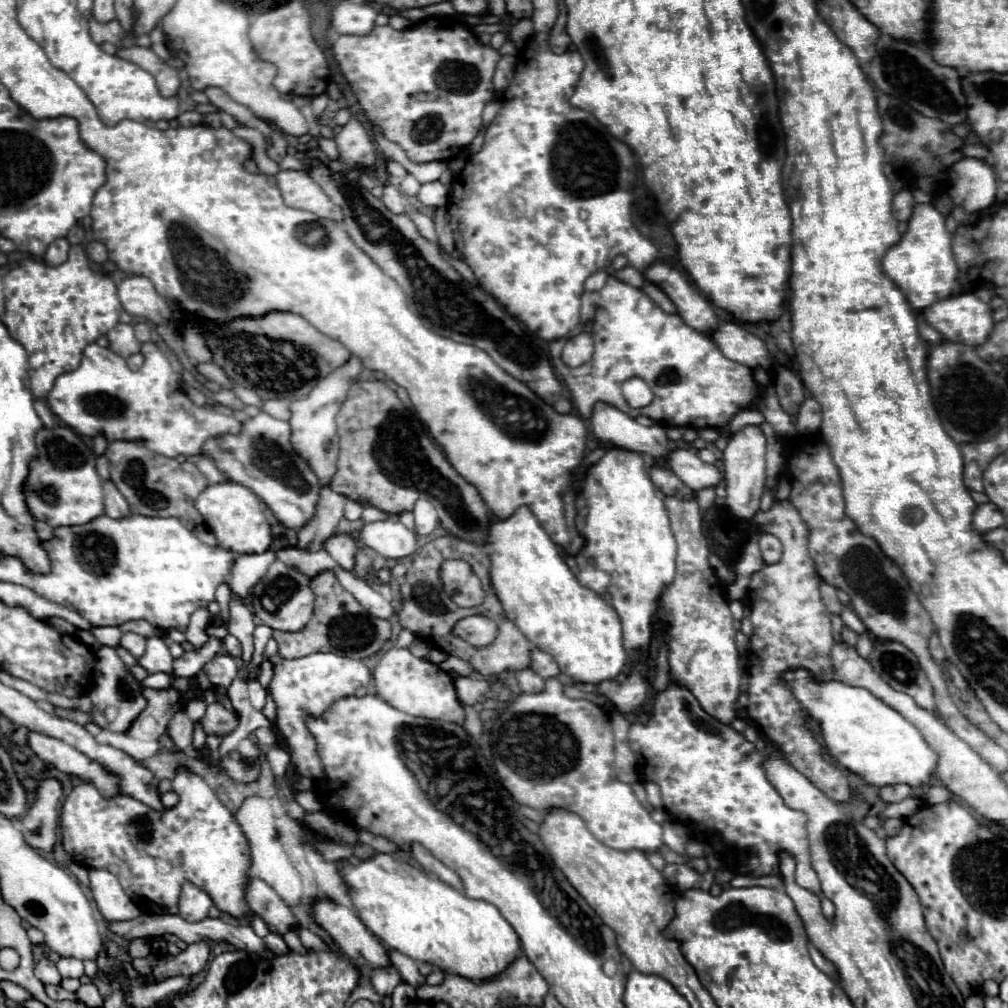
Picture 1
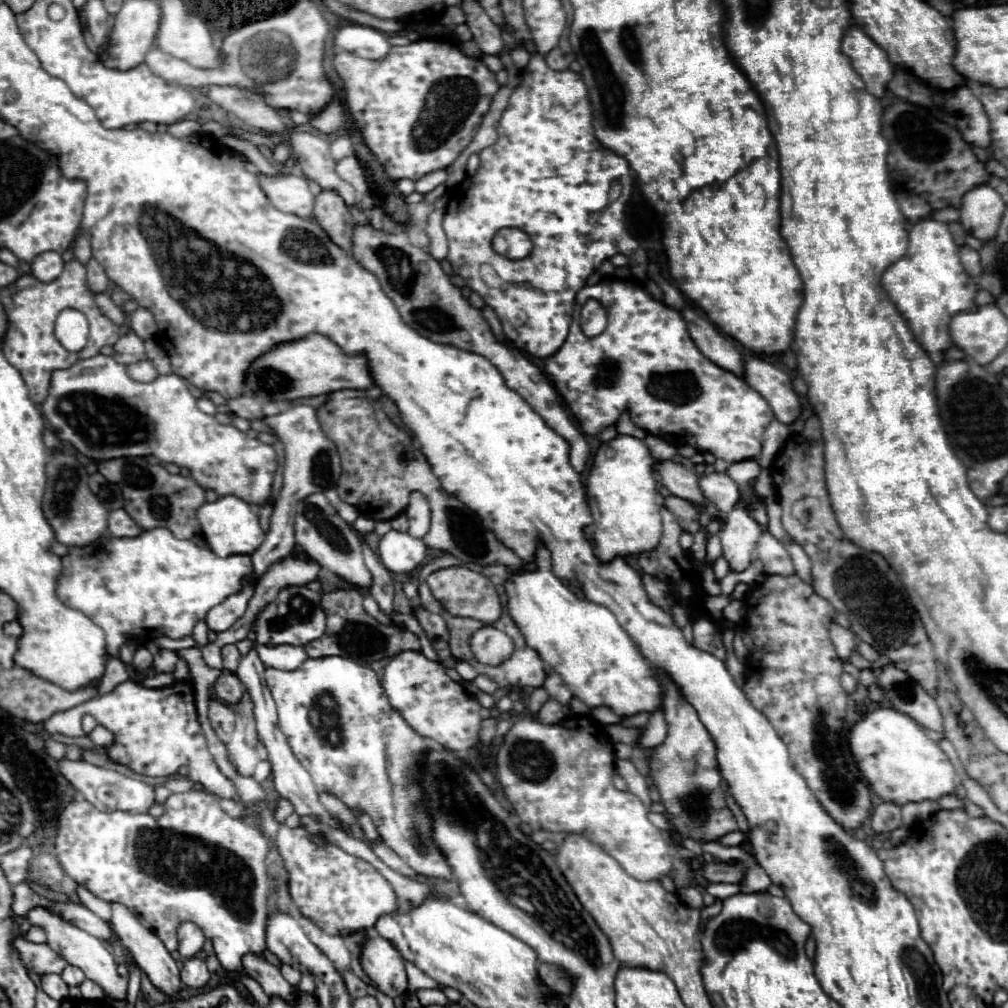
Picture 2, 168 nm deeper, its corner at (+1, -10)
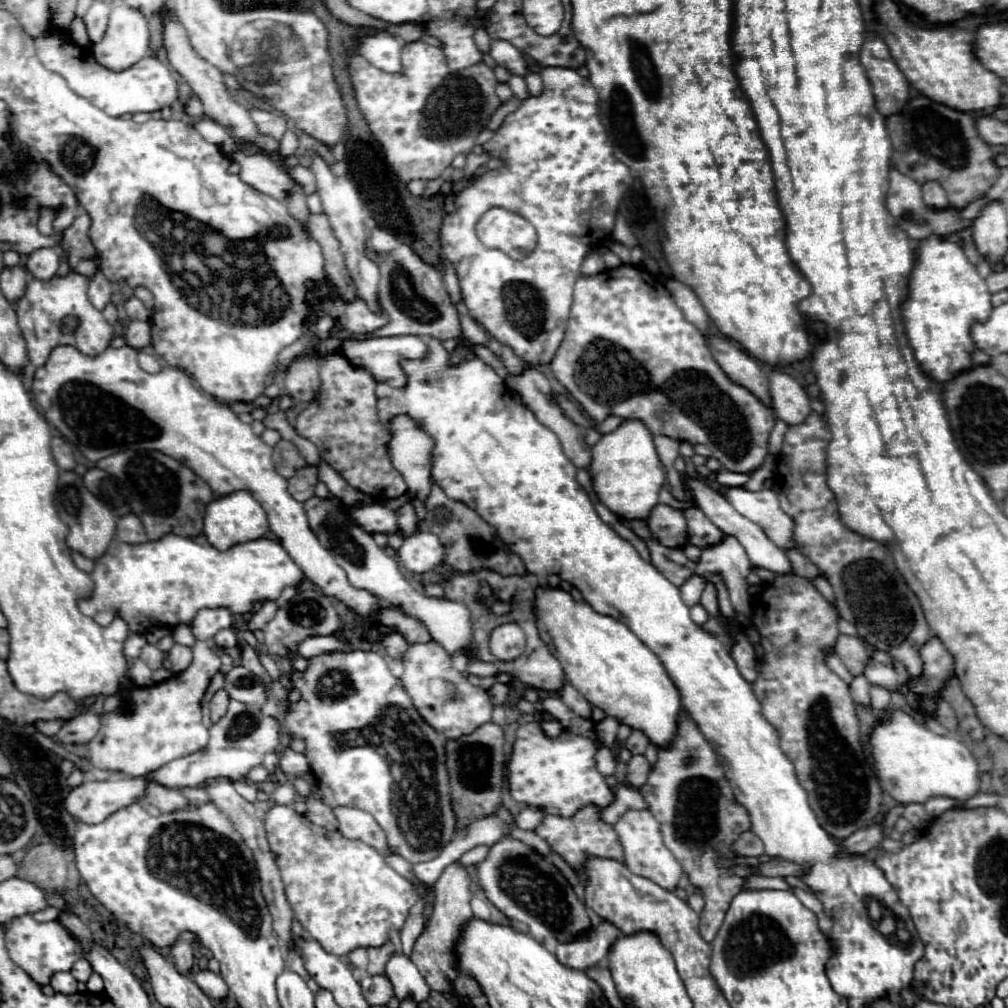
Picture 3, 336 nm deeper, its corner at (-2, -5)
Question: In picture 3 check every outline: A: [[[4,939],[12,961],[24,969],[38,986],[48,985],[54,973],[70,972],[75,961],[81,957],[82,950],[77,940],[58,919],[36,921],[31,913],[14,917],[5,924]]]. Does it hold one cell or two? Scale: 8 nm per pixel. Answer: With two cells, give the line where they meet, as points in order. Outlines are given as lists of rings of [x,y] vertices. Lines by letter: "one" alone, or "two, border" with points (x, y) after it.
A: one

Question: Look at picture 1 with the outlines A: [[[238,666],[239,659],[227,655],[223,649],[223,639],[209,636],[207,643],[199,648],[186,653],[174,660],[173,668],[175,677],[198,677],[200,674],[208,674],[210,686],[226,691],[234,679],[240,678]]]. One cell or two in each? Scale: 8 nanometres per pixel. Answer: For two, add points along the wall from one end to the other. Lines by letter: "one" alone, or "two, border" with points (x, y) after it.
A: two, border (223, 652), (221, 651), (213, 657), (202, 668), (203, 671)

